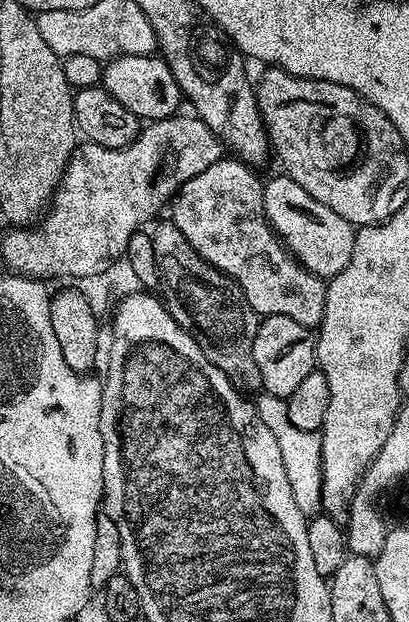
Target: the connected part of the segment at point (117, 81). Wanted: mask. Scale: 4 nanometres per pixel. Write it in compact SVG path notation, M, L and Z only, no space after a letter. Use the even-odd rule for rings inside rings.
M141 54L140 56L120 56L105 63L100 85L108 91L128 112L147 123L158 122L162 118L173 118L179 113L184 99L182 90L176 84L165 58Z

